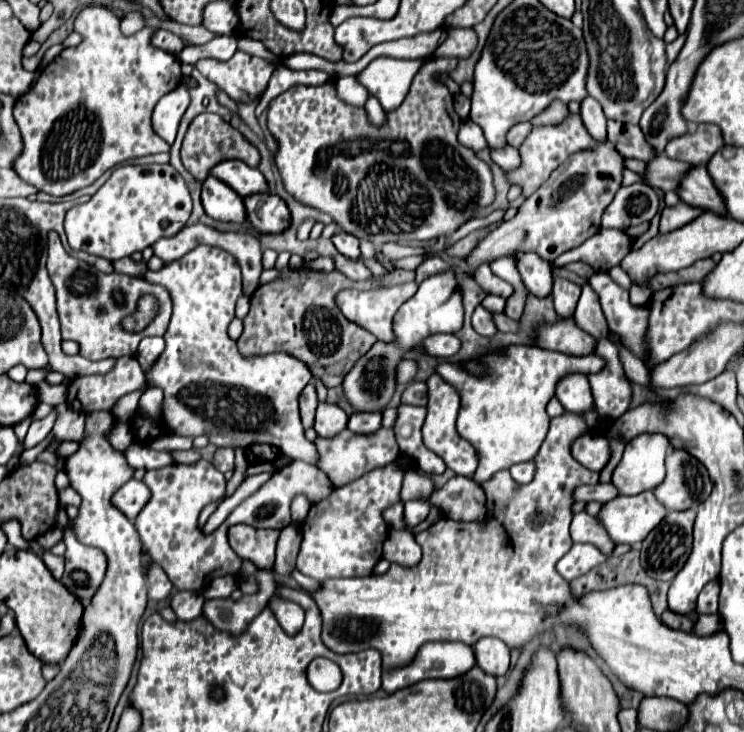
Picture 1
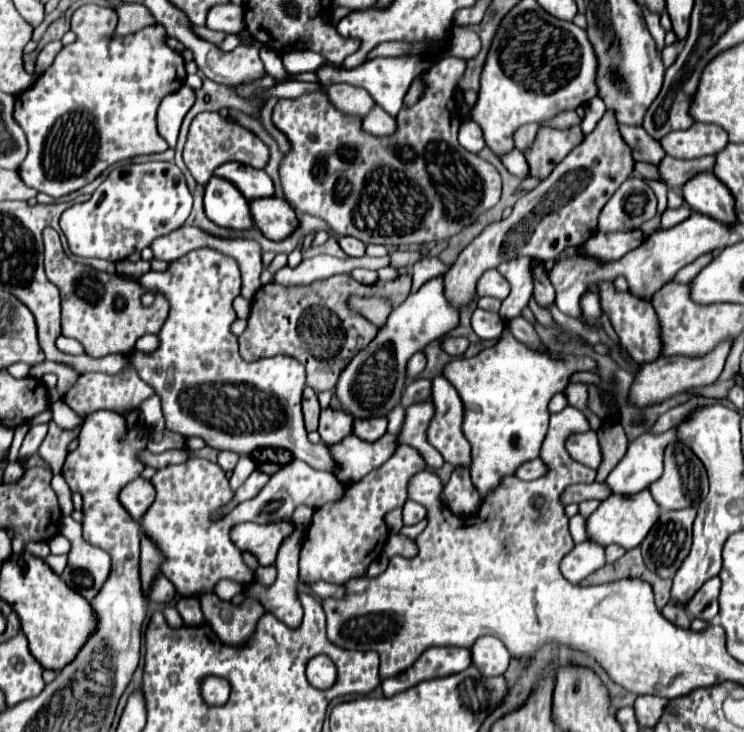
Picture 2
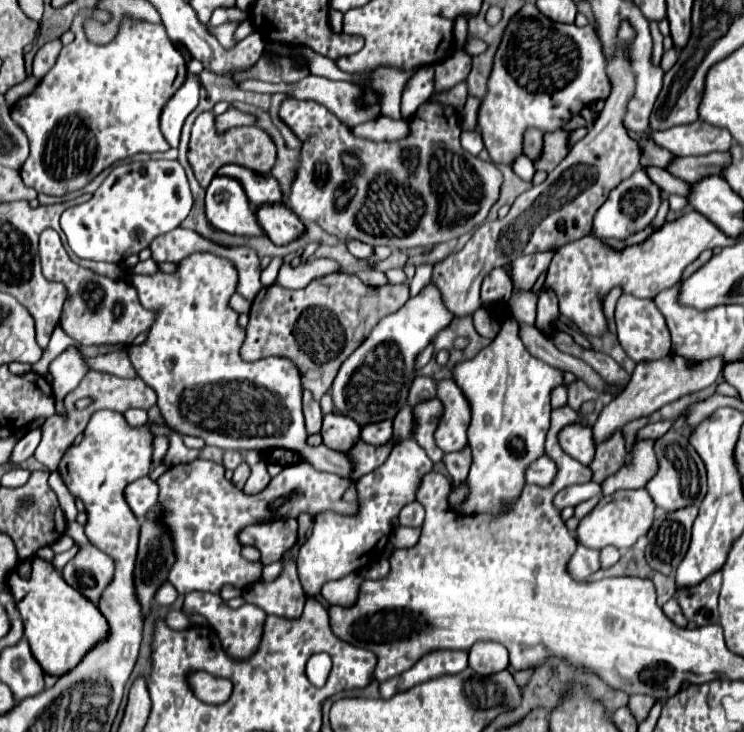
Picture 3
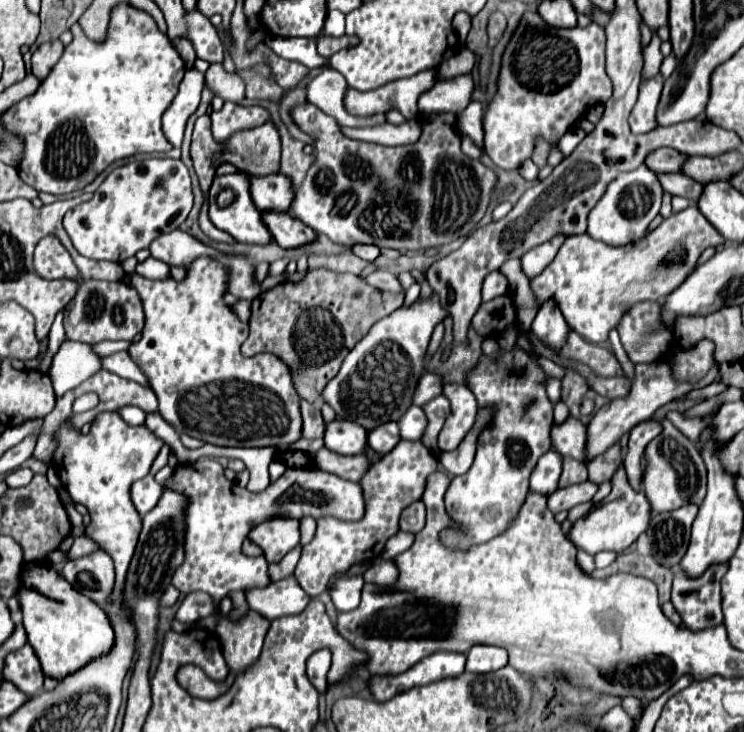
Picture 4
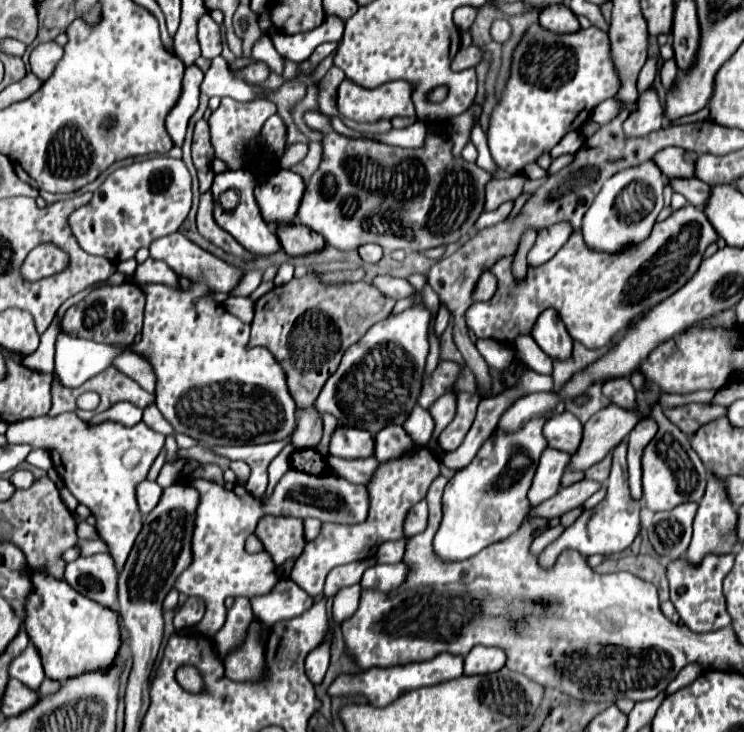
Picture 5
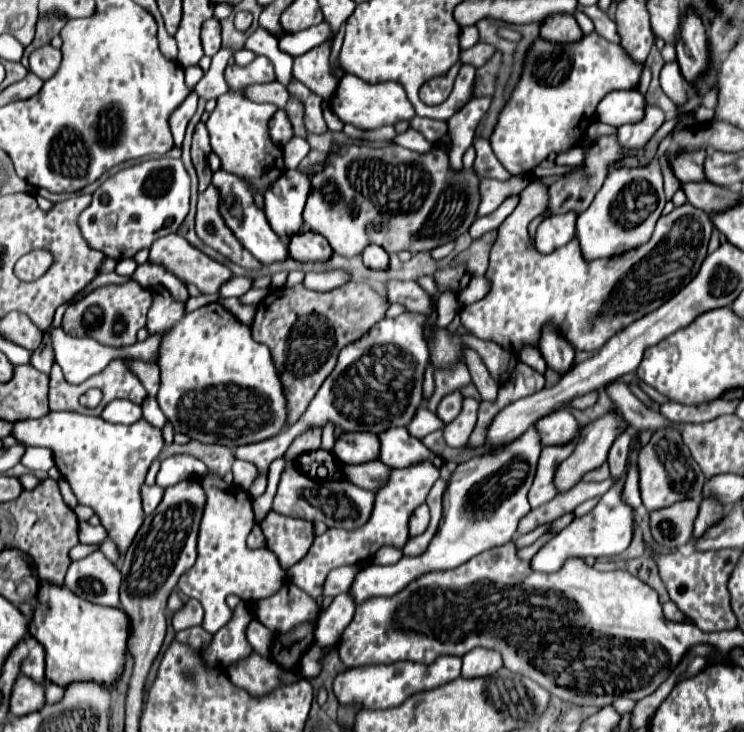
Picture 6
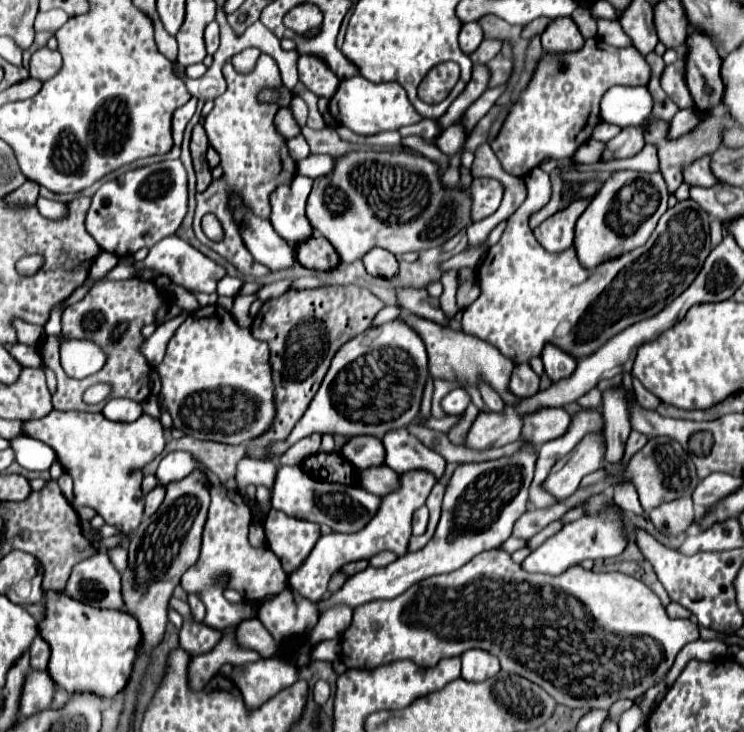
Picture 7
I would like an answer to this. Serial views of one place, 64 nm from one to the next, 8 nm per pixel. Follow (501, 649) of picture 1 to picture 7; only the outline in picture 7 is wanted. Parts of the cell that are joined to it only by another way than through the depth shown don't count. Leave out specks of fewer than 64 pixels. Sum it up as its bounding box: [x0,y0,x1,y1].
[462,650,500,682]

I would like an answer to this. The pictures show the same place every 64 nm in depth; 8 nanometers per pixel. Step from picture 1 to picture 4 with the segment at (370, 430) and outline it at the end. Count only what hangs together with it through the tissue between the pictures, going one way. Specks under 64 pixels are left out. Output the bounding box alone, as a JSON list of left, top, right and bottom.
[368,422,402,456]

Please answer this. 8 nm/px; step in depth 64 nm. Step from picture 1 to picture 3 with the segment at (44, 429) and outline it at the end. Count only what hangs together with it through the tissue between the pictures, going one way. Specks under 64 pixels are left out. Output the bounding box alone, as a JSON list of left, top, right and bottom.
[8,428,40,466]

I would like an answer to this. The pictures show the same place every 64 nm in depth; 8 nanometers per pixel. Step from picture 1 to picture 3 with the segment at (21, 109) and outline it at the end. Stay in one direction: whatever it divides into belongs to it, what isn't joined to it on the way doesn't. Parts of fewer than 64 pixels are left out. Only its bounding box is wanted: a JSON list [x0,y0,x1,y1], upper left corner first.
[10,16,188,196]

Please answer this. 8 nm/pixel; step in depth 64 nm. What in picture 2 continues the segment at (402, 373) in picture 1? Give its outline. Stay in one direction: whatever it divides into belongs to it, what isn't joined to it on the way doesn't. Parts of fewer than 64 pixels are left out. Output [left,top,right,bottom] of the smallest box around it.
[408,352,426,380]

